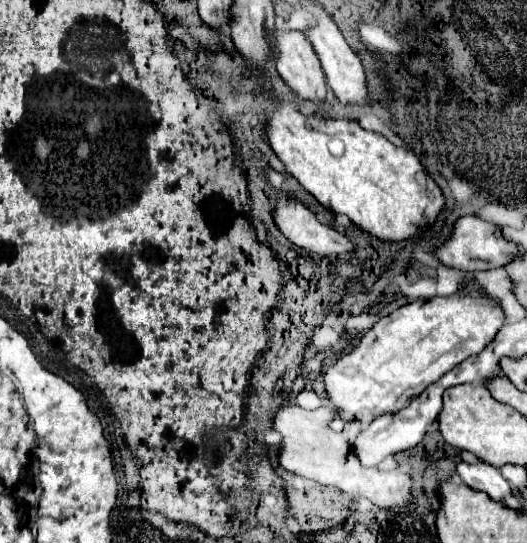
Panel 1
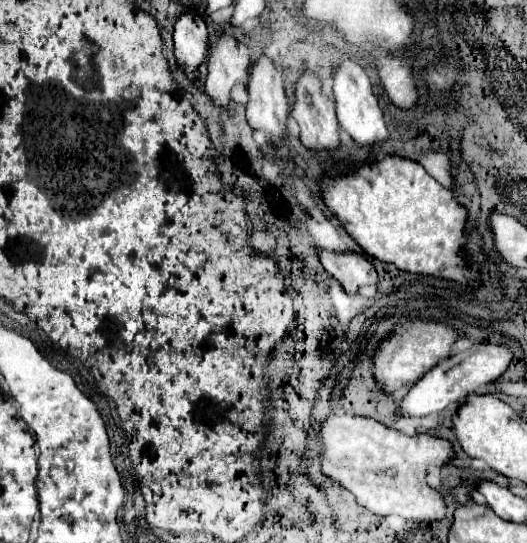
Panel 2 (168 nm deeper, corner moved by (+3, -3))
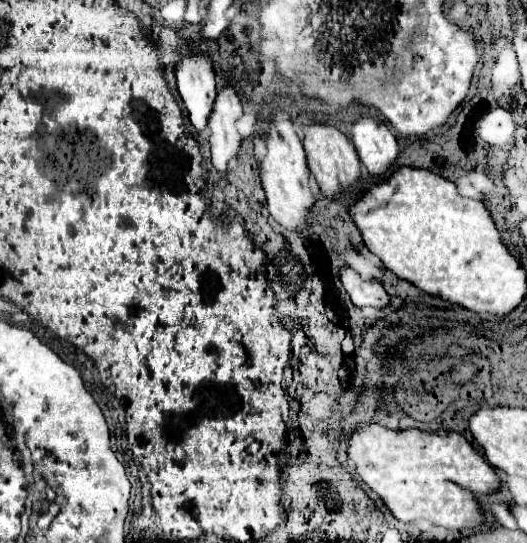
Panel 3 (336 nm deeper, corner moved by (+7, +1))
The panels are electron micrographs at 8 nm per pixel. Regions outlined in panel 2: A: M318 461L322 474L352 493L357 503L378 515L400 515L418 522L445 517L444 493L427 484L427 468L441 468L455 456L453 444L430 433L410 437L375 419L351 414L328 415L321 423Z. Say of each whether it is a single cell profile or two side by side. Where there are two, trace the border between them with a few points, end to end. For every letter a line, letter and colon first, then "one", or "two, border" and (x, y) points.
A: one

